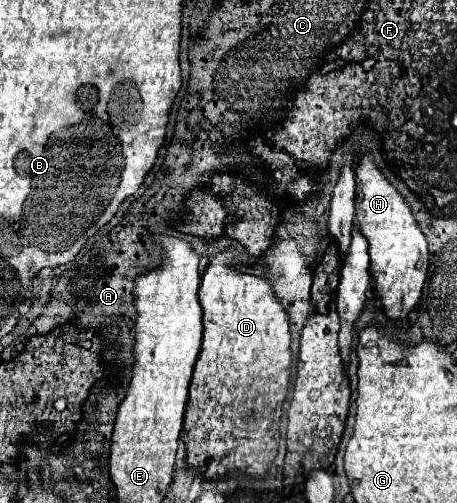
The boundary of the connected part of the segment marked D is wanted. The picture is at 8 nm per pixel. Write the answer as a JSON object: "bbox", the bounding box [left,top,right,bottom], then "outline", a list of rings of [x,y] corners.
{"bbox":[185,246,291,478],"outline":[[[231,246],[221,250],[207,266],[199,300],[203,306],[203,346],[195,362],[185,412],[187,464],[199,468],[205,478],[223,478],[229,470],[241,468],[251,476],[263,476],[279,448],[279,418],[289,386],[291,350],[289,350],[289,314],[273,292],[273,282],[265,276],[253,276],[233,268],[239,252]]]}

